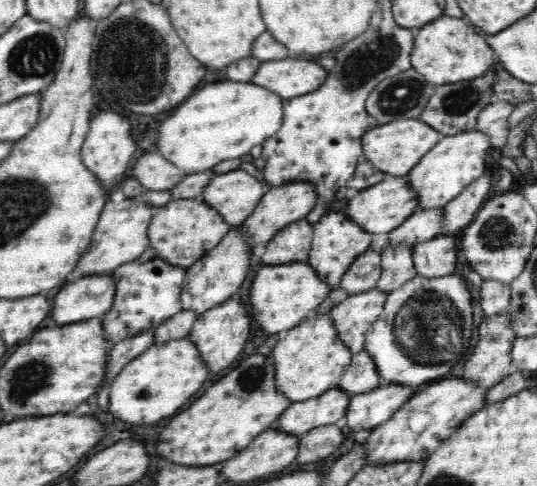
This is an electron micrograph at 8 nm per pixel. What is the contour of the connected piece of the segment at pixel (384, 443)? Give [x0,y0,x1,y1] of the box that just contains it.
[365,376,488,465]

